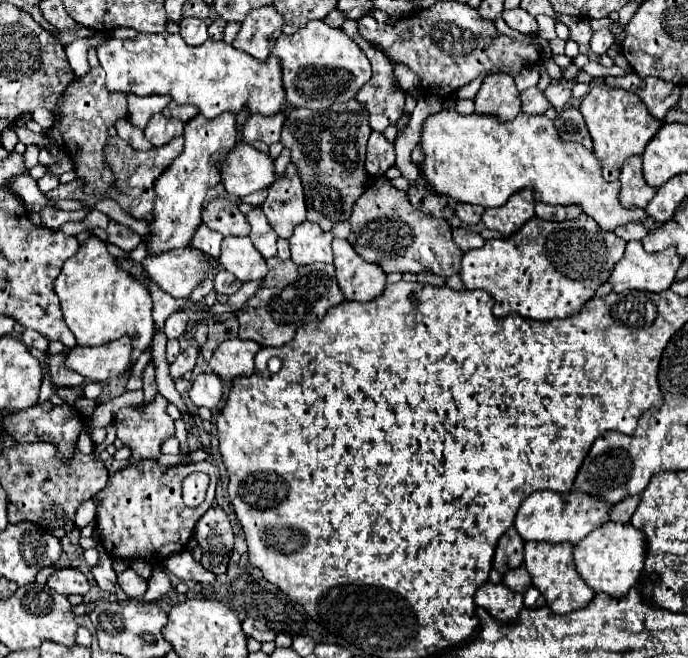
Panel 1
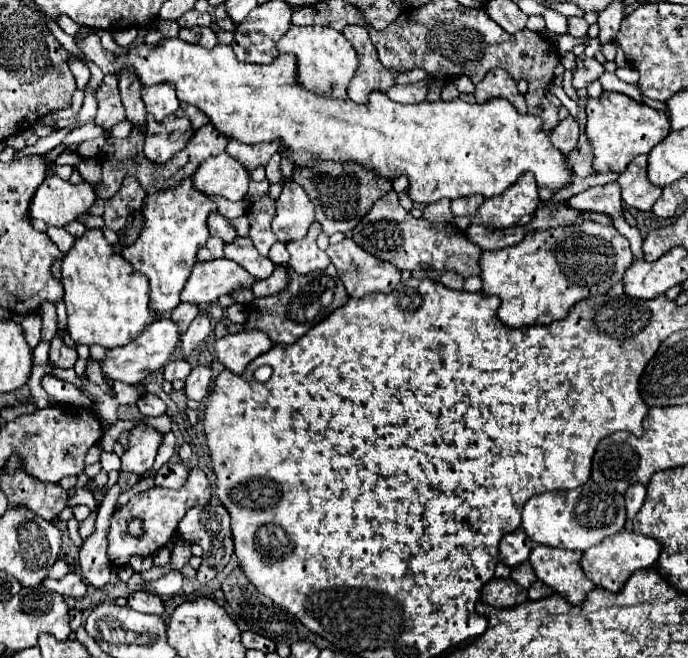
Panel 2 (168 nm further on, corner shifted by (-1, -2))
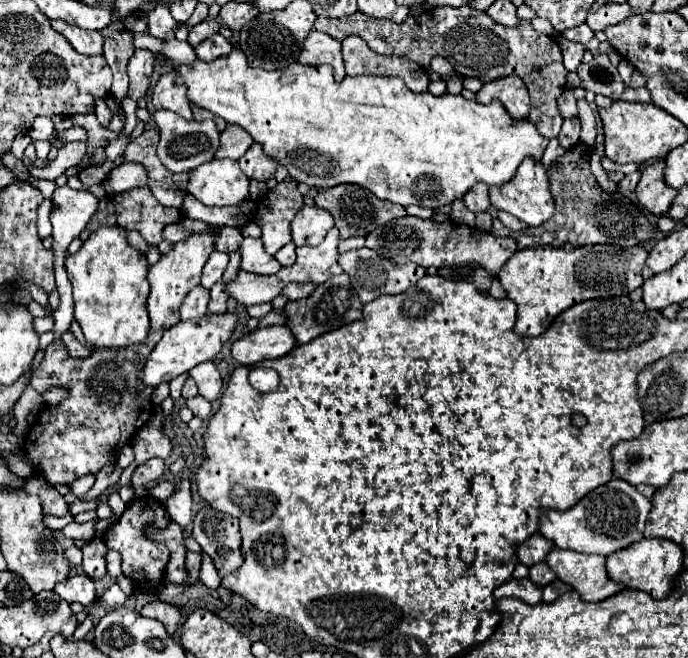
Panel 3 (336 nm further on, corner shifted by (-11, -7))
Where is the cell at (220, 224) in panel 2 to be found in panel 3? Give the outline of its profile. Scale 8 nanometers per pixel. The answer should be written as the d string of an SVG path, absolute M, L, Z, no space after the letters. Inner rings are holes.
M220 227L220 235L216 239L216 249L224 253L232 253L242 243L242 233L236 227Z

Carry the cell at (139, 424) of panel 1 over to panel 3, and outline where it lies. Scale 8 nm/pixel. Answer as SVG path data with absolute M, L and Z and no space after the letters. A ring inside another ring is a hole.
M158 457L148 459L146 463L142 463L142 465L136 467L136 471L134 471L134 475L132 475L132 487L134 487L134 491L136 491L138 497L142 495L142 487L144 487L148 481L162 477L164 467L166 467L164 461L158 459Z

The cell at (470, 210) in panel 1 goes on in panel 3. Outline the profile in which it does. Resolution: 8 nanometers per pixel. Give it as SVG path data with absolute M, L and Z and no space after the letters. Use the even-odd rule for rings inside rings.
M486 185L472 187L472 191L468 191L468 195L464 195L464 205L474 213L486 211L490 207L490 203L488 203L488 187Z

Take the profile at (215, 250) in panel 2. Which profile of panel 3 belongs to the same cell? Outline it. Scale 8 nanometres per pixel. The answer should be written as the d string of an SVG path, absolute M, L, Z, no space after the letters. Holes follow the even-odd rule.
M212 251L210 259L204 265L204 273L202 273L202 287L212 289L212 285L222 277L224 267L228 267L228 253L220 253L220 251Z

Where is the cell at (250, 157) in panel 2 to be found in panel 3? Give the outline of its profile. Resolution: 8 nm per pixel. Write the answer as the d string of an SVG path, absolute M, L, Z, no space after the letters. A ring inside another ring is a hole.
M254 143L238 161L240 169L250 177L250 179L258 179L258 181L268 181L274 177L276 173L276 159L268 159L268 155L264 155L262 147L258 143Z

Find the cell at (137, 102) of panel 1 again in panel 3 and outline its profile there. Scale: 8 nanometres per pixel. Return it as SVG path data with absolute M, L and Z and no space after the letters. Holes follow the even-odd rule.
M166 73L158 79L156 87L152 89L152 105L154 105L154 109L174 111L176 115L190 121L192 111L190 111L188 99L186 99L184 85L176 85L174 77L176 77L174 73Z

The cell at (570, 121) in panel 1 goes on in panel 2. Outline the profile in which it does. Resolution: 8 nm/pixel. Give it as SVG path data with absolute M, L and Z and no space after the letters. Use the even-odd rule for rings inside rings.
M584 134L580 136L580 148L568 154L568 162L570 162L576 176L584 178L584 176L596 174L596 170L592 168L592 150L590 150L588 138Z

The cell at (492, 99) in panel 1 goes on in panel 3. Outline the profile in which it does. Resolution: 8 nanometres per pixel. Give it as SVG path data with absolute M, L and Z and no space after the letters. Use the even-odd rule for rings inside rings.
M508 75L496 81L484 83L484 87L476 93L476 101L480 103L490 103L492 99L500 99L506 111L514 119L524 119L530 113L528 91L524 87L524 81L520 81L516 75Z

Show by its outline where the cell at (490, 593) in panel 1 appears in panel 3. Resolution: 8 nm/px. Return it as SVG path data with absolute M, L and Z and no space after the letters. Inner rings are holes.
M510 579L508 583L498 587L498 597L514 597L524 603L536 605L540 603L542 589L536 583L532 583L530 579Z

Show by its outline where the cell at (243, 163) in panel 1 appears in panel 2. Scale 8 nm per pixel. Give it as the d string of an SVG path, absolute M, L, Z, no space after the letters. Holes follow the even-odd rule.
M226 152L206 158L192 176L192 184L206 196L222 196L238 202L248 190L250 174L242 170L242 164L230 158Z

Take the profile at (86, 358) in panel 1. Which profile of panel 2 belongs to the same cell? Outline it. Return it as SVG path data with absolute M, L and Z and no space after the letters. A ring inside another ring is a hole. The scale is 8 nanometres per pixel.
M156 318L142 334L138 340L122 346L122 348L112 348L106 354L106 362L102 364L102 372L110 380L120 380L124 384L138 384L142 382L148 374L164 368L170 360L174 350L180 344L180 330L170 318Z

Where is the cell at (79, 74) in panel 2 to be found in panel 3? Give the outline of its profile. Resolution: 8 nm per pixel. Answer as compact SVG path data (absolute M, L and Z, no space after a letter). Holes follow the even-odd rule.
M96 99L96 109L94 109L94 113L96 113L98 121L106 127L106 123L108 123L110 117L112 117L112 111L108 109L108 105L106 105L102 99Z

